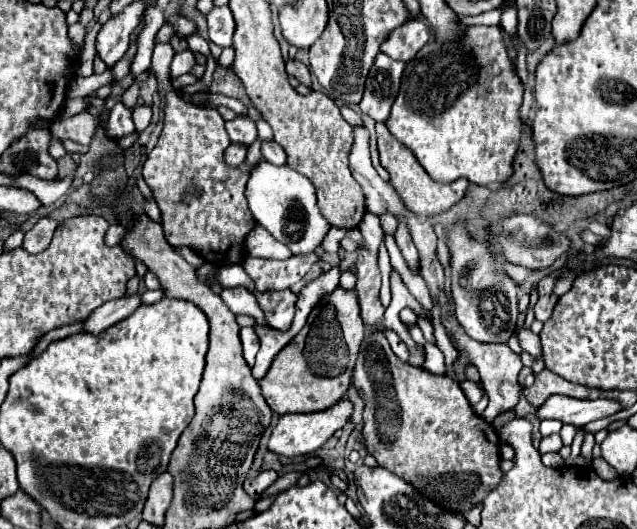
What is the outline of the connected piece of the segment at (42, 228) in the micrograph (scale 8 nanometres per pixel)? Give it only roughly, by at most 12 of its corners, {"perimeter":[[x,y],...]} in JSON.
{"perimeter":[[42,219],[24,235],[22,249],[40,253],[50,245],[58,221]]}

